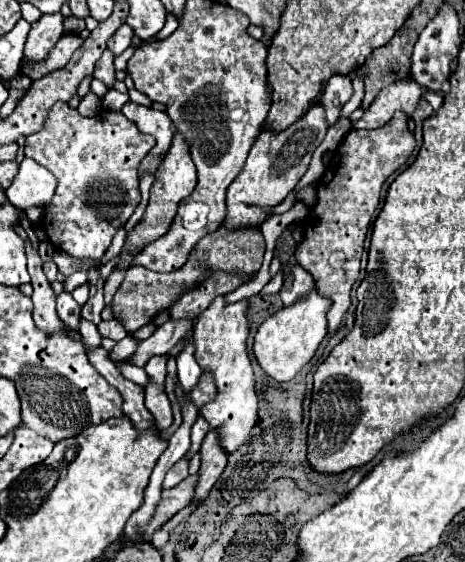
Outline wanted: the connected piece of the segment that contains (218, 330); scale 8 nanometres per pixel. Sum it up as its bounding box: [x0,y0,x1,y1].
[194,296,258,452]

